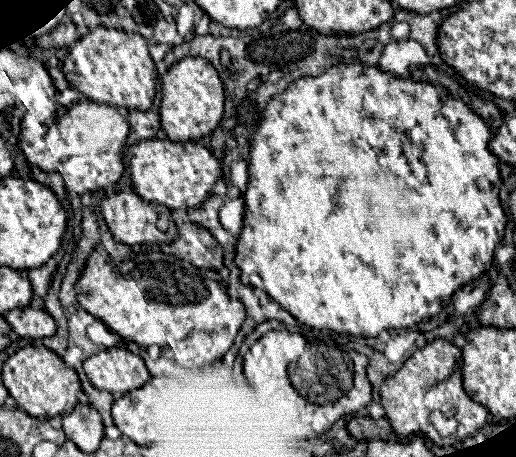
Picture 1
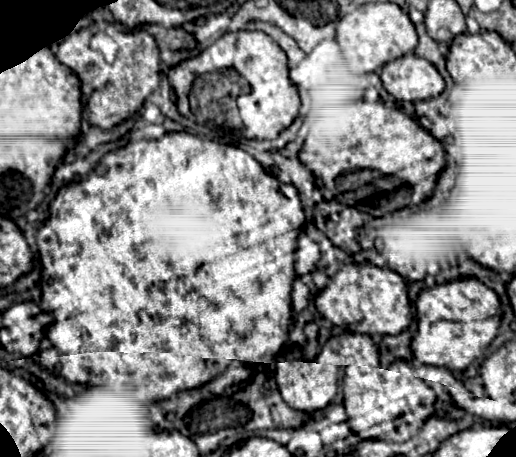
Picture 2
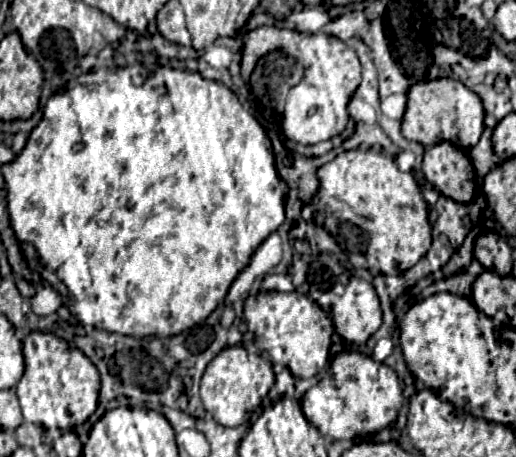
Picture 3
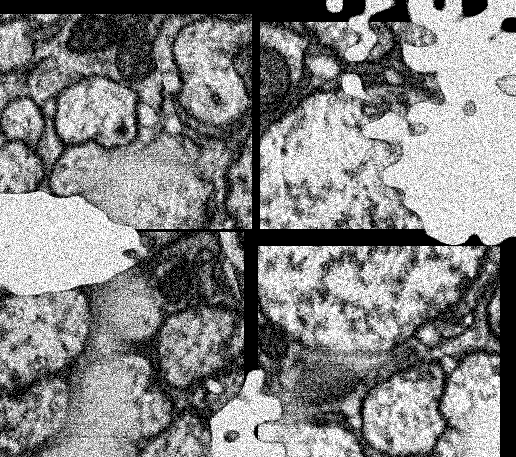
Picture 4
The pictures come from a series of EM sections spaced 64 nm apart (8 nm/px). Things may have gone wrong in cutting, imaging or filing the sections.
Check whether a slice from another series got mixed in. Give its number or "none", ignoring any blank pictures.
none

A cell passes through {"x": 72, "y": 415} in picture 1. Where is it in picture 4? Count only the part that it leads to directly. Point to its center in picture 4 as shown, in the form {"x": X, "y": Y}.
{"x": 22, "y": 121}

